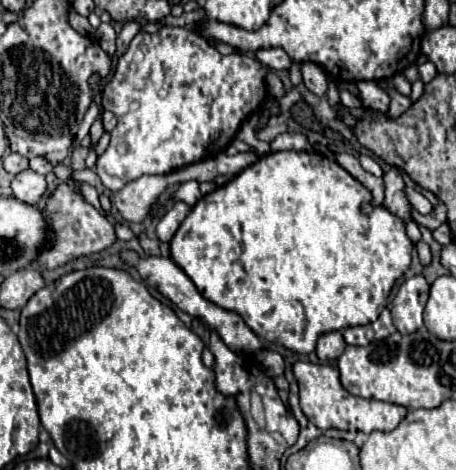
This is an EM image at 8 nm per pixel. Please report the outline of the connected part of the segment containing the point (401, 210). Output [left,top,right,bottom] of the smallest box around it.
[384,167,412,219]

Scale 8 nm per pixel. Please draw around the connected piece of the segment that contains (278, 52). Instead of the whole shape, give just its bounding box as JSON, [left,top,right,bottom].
[256,47,292,69]

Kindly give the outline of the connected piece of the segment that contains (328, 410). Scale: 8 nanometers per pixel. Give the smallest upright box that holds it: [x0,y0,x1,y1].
[292,361,406,431]

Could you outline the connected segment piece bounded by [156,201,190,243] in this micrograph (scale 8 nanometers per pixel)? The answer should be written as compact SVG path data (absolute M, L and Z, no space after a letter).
M178 201L178 203L174 203L174 207L160 219L160 223L156 225L156 235L158 235L158 239L160 239L162 243L168 243L168 241L174 237L174 233L176 233L178 227L180 227L180 223L182 223L184 217L188 215L188 211L190 211L190 207L188 207L186 203L182 203L182 201Z

